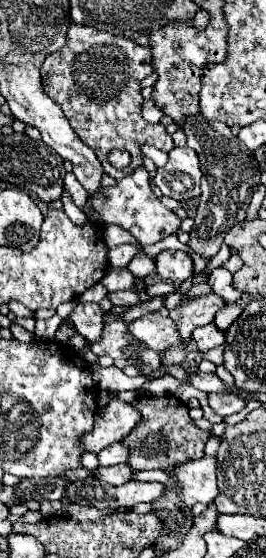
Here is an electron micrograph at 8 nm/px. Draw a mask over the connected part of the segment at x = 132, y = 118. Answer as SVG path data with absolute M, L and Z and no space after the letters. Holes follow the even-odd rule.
M69 24L67 30L67 44L55 52L49 54L41 66L41 82L43 82L43 90L45 94L61 106L61 110L65 112L71 128L75 130L75 134L79 136L79 140L83 140L99 158L105 174L109 174L115 180L125 178L127 174L135 172L135 168L143 166L143 152L141 146L149 144L155 146L163 152L169 152L173 148L173 140L167 134L163 124L151 124L141 116L141 104L143 104L143 96L141 96L141 80L145 76L149 76L153 72L151 68L151 50L147 46L139 46L129 38L123 36L113 36L95 28L89 28L85 24ZM113 150L127 150L131 154L131 164L127 170L115 170L109 162L107 162L107 154Z

